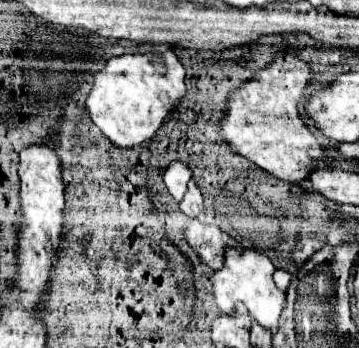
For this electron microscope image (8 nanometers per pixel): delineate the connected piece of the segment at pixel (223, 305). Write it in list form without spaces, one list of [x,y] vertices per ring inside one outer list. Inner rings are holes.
[[[228,247],[224,251],[224,265],[222,269],[218,269],[214,275],[212,275],[212,295],[214,295],[214,301],[218,305],[218,309],[222,313],[234,313],[234,307],[236,303],[246,303],[250,315],[264,327],[268,329],[276,329],[278,327],[278,319],[280,319],[280,313],[284,309],[284,303],[286,303],[286,295],[284,291],[280,291],[272,279],[272,273],[274,273],[274,265],[272,261],[260,253],[260,251],[254,251],[254,249],[244,249],[244,251],[236,251],[232,247]]]

